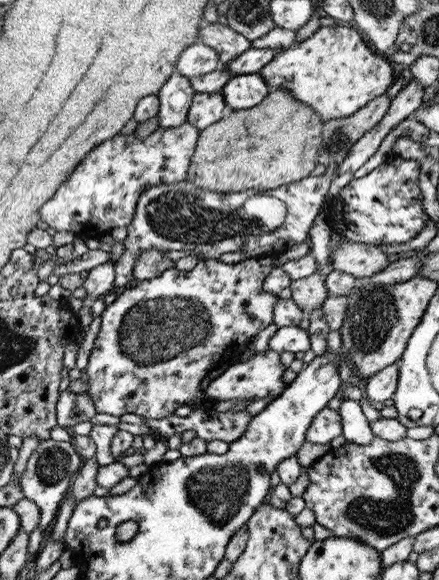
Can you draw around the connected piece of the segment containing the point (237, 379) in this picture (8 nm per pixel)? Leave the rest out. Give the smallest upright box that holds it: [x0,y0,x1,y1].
[205,350,291,402]

